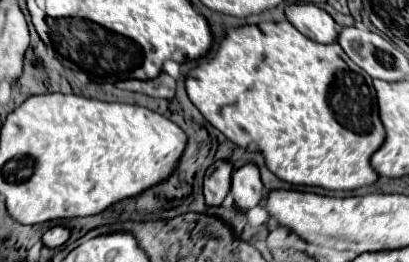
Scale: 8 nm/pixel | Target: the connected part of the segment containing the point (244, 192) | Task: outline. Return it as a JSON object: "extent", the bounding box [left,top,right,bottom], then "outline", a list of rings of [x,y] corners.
{"extent":[231,162,263,210],"outline":[[[249,162],[233,172],[231,190],[235,196],[235,204],[241,210],[249,210],[263,200],[263,184],[255,162]]]}

